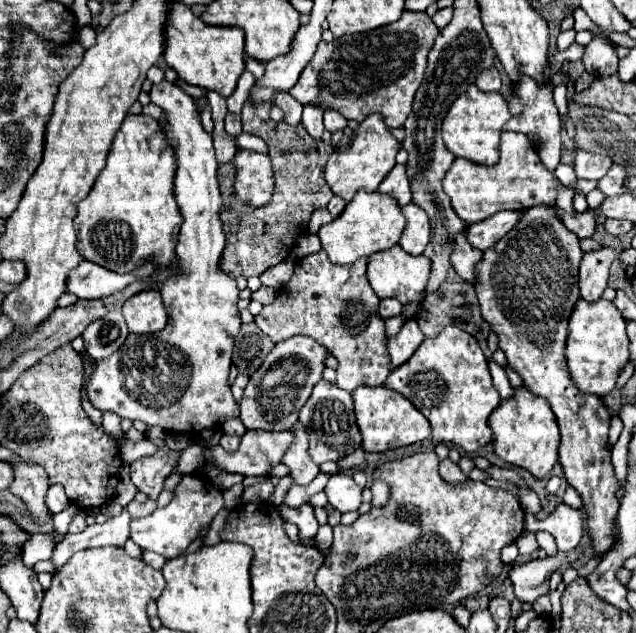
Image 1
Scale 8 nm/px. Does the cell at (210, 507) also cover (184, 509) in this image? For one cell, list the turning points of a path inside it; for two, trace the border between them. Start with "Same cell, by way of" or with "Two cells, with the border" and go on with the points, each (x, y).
Same cell, by way of (215, 502), (196, 497)

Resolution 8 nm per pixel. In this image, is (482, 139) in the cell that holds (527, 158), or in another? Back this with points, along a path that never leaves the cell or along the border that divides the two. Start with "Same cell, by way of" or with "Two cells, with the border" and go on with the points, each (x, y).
Two cells, with the border (457, 157), (465, 158), (466, 160), (471, 160), (472, 162), (475, 162), (479, 165), (491, 166), (498, 163), (499, 147), (503, 131)

